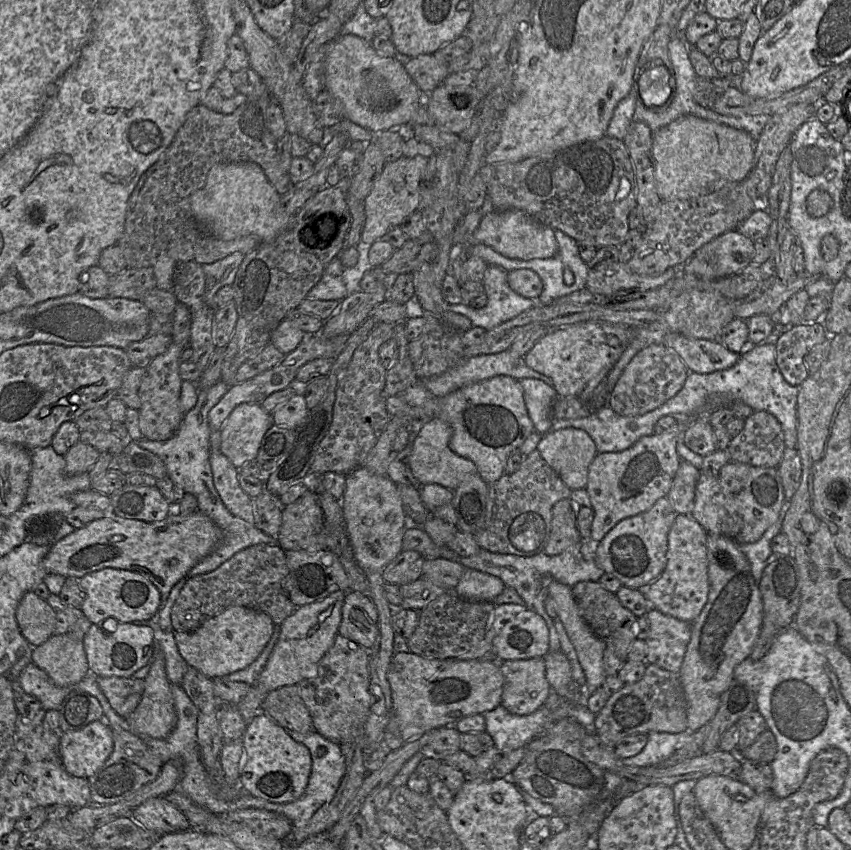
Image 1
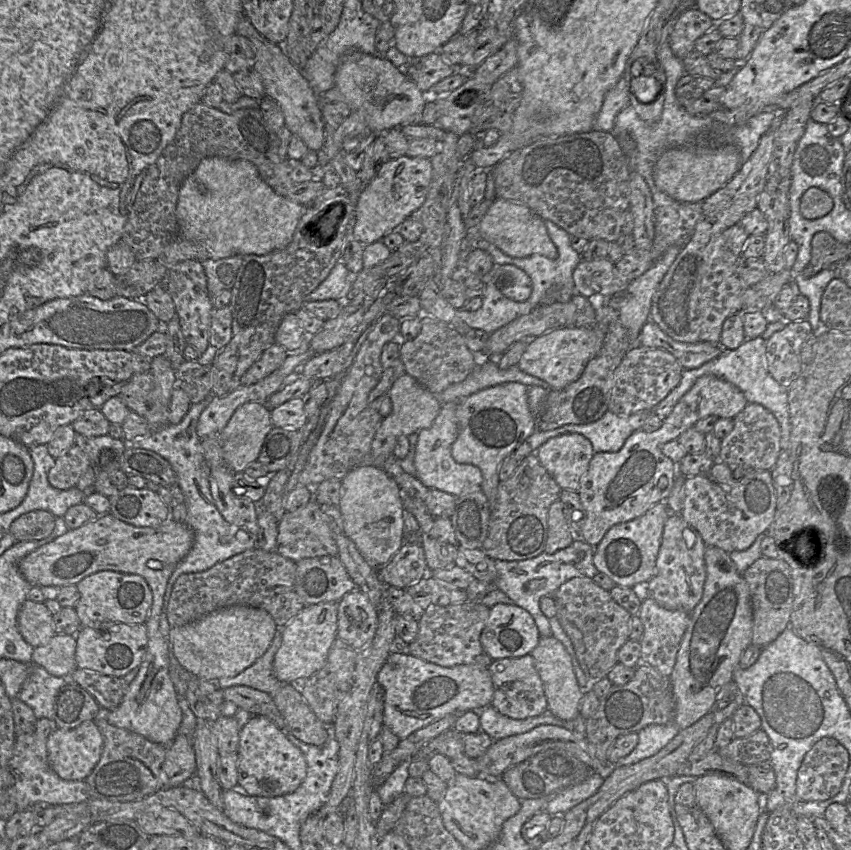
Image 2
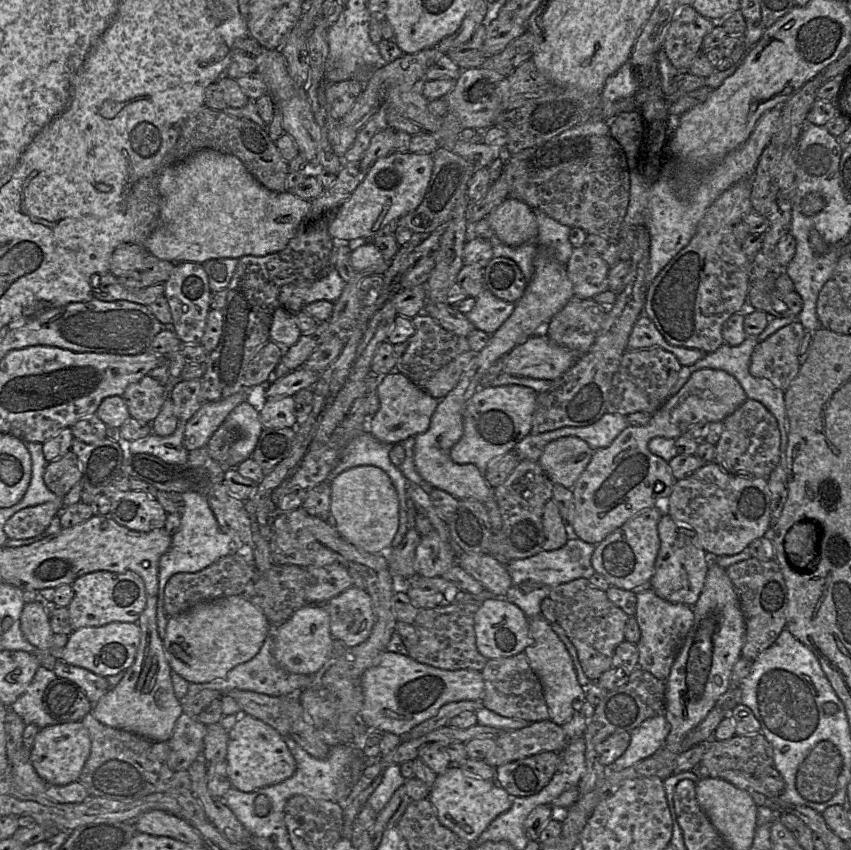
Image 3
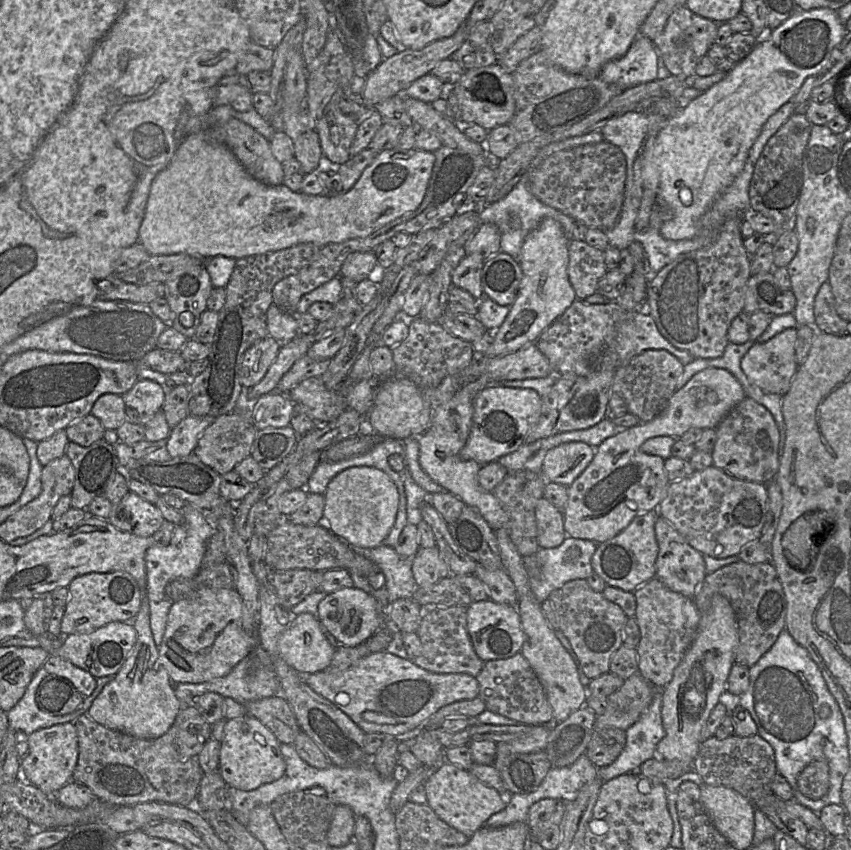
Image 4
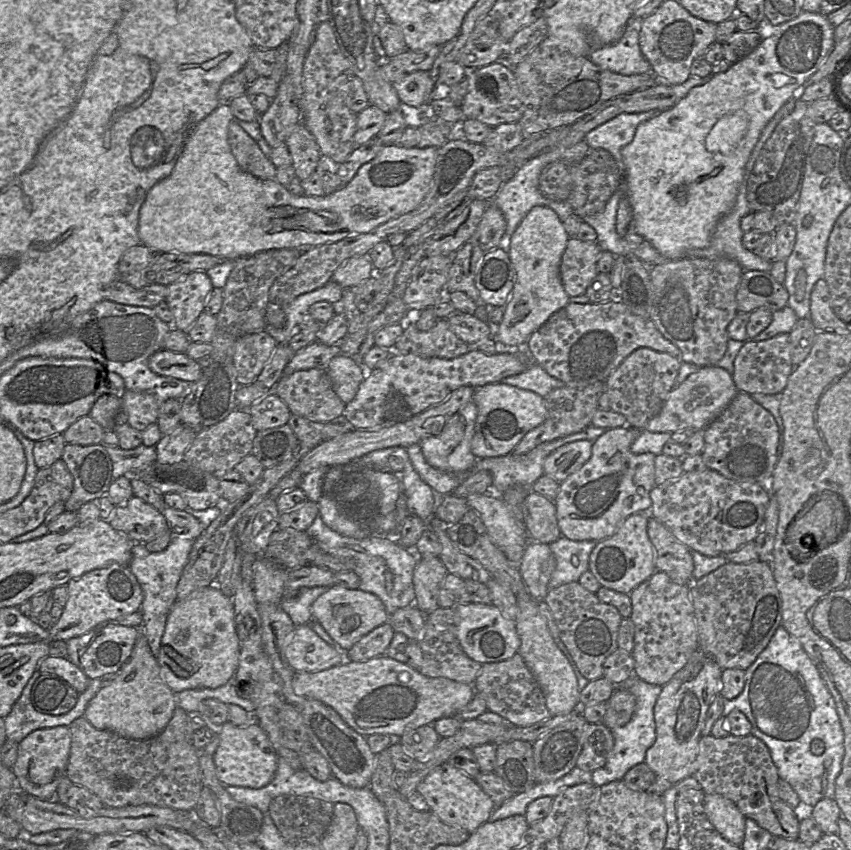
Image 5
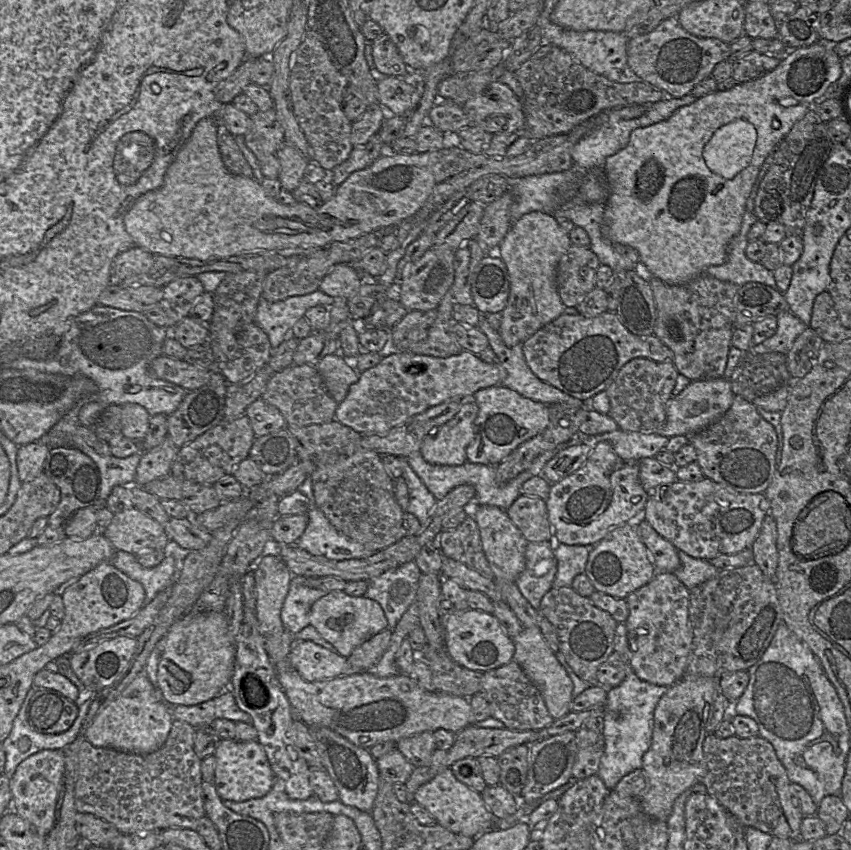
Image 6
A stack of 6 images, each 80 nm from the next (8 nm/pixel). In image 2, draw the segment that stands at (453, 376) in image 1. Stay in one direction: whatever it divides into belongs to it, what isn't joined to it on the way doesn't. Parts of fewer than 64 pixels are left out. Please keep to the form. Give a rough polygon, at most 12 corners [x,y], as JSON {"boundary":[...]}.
{"boundary":[[478,354],[463,381],[439,395],[441,405],[507,382],[550,389],[517,365],[500,369],[497,358]]}

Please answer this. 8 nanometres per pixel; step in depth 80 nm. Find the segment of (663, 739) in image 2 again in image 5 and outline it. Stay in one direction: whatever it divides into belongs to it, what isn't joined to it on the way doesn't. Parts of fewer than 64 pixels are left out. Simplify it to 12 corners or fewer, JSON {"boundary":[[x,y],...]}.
{"boundary":[[633,673],[616,688],[635,697],[629,722],[611,729],[613,749],[592,772],[603,786],[644,762],[656,739],[654,707],[663,686]]}

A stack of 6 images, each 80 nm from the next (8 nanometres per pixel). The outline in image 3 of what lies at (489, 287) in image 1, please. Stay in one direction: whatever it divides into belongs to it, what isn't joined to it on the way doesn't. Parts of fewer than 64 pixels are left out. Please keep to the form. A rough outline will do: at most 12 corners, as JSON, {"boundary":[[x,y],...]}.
{"boundary":[[484,287],[466,317],[492,336],[512,315],[514,303]]}

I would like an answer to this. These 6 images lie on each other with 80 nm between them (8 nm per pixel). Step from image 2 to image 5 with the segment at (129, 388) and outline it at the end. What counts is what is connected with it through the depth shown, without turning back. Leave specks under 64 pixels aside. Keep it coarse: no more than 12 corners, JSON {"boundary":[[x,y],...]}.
{"boundary":[[126,390],[121,399],[127,423],[143,432],[157,421],[153,394]]}

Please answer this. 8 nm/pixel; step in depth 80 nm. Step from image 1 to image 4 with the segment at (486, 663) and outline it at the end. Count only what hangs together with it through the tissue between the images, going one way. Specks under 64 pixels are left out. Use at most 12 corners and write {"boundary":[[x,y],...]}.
{"boundary":[[386,650],[305,683],[364,733],[396,739],[479,696]]}

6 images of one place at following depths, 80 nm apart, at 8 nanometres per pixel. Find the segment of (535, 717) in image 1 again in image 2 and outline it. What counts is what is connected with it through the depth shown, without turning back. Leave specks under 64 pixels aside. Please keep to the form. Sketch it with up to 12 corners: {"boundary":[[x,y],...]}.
{"boundary":[[491,705],[479,712],[480,731],[494,741],[528,732],[539,725],[580,731],[580,715],[562,720],[547,709],[538,716],[512,719]]}

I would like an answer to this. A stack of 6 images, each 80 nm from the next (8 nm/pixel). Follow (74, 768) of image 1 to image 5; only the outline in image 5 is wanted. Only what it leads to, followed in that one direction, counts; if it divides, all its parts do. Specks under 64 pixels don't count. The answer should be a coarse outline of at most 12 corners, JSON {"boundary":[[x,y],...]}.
{"boundary":[[67,726],[18,743],[18,790],[54,799],[66,775]]}

